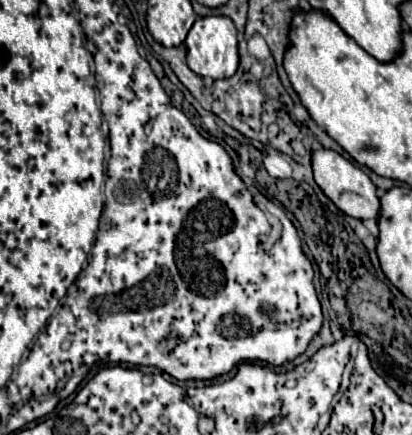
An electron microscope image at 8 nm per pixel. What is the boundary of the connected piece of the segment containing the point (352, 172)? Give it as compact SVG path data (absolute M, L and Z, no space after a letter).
M321 147L321 149L313 149L311 167L313 167L315 183L337 205L337 209L341 209L345 215L355 217L355 219L377 219L379 205L381 205L377 197L377 187L357 165L353 165L339 153Z

